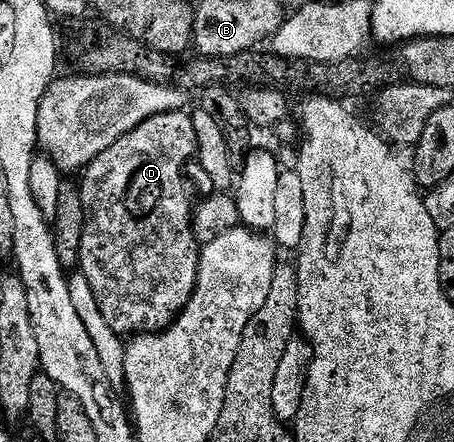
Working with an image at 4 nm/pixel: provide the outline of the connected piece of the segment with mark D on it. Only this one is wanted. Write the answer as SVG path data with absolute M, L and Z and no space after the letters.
M188 110L168 111L151 117L116 141L84 172L88 207L81 263L103 317L122 336L162 332L172 326L193 298L200 271L201 250L194 235L195 200L185 176L189 158L197 155L197 134Z

